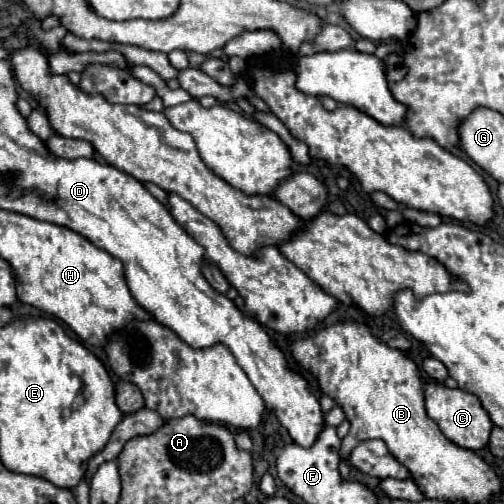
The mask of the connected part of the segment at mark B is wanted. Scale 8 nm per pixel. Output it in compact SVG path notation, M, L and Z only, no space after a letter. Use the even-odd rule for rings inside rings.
M357 321L333 323L319 329L313 337L293 341L289 345L289 351L295 363L317 379L321 393L335 399L335 403L343 409L345 417L351 423L349 437L343 439L341 451L339 451L339 457L343 463L349 463L349 453L357 447L357 443L365 439L381 439L387 445L389 453L409 469L413 481L425 493L427 499L441 499L441 501L463 499L471 503L487 503L491 501L491 495L501 489L499 477L481 457L477 457L469 449L463 449L451 443L439 431L439 427L427 417L425 399L423 399L423 381L417 365L409 357L405 357L399 349L391 349L387 343L377 339L367 325Z

